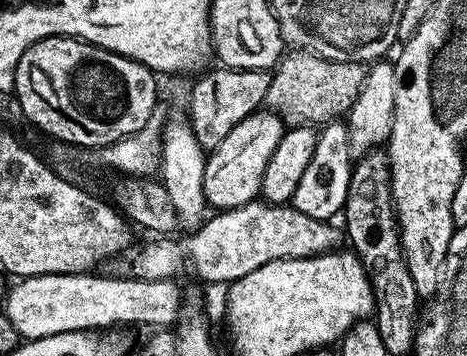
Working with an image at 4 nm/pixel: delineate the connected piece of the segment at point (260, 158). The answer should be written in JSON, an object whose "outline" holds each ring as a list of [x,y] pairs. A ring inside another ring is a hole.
{"outline":[[[269,111],[250,113],[207,156],[204,167],[204,195],[206,204],[211,210],[235,209],[244,203],[255,200],[262,192],[264,167],[276,151],[284,132],[283,122],[278,114]]]}

